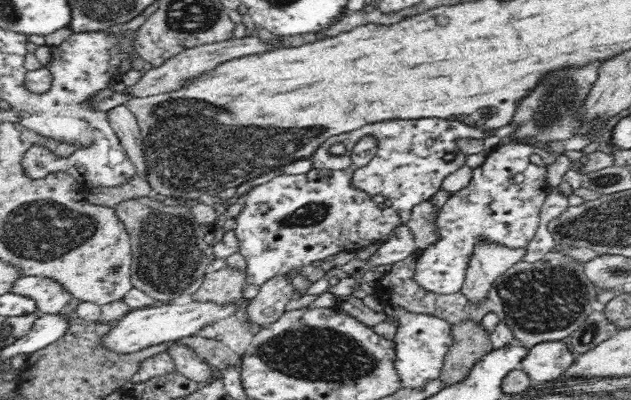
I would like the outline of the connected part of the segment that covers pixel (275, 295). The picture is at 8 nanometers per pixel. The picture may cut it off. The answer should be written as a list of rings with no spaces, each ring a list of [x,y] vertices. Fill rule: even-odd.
[[[309,264],[295,267],[287,273],[273,275],[271,279],[263,281],[259,292],[248,305],[246,311],[248,320],[263,326],[277,321],[286,311],[285,305],[296,295],[292,286],[295,279],[309,281],[312,284],[319,281],[325,273],[322,266]]]

